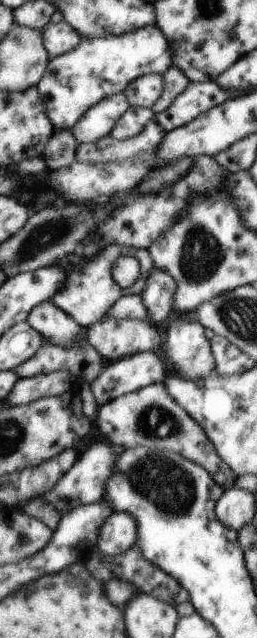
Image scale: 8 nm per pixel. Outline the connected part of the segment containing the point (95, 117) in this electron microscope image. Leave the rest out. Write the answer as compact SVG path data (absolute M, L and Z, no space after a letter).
M117 93L112 97L105 97L104 100L94 105L74 127L80 144L96 143L101 137L106 137L113 132L114 127L121 117L129 111L128 98L124 93Z

